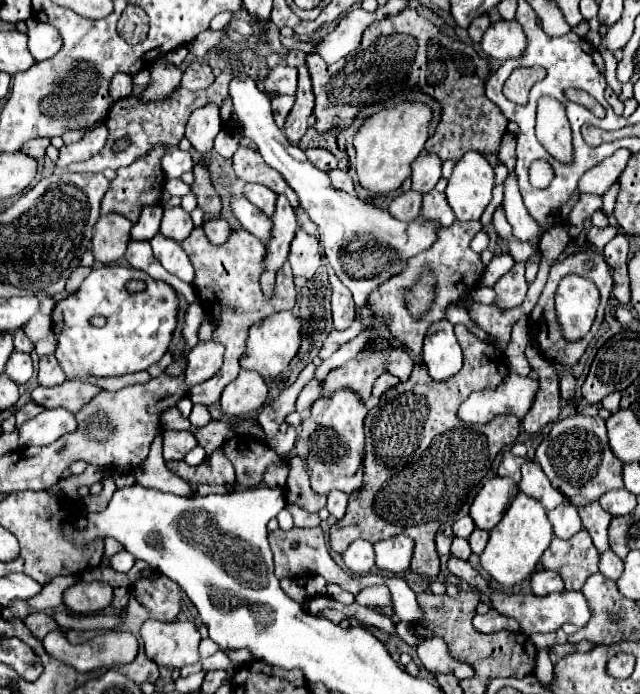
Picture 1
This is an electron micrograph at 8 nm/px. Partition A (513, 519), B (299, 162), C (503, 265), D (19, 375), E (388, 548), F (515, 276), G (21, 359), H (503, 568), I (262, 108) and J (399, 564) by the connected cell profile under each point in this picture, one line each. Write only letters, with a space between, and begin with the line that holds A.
A H
B I
C
D G
E J
F

